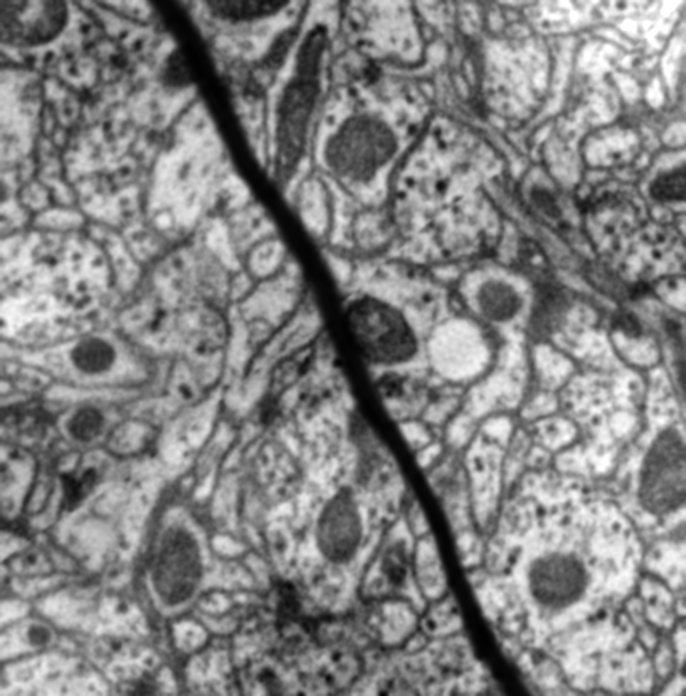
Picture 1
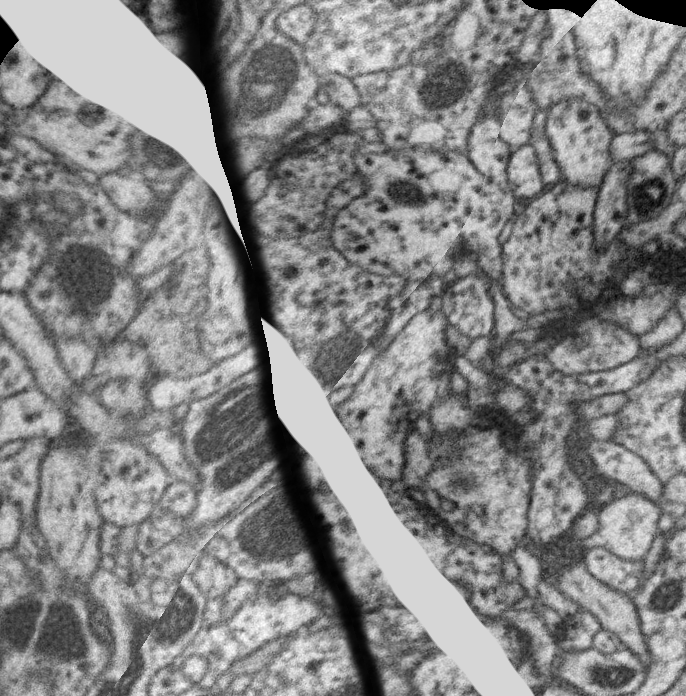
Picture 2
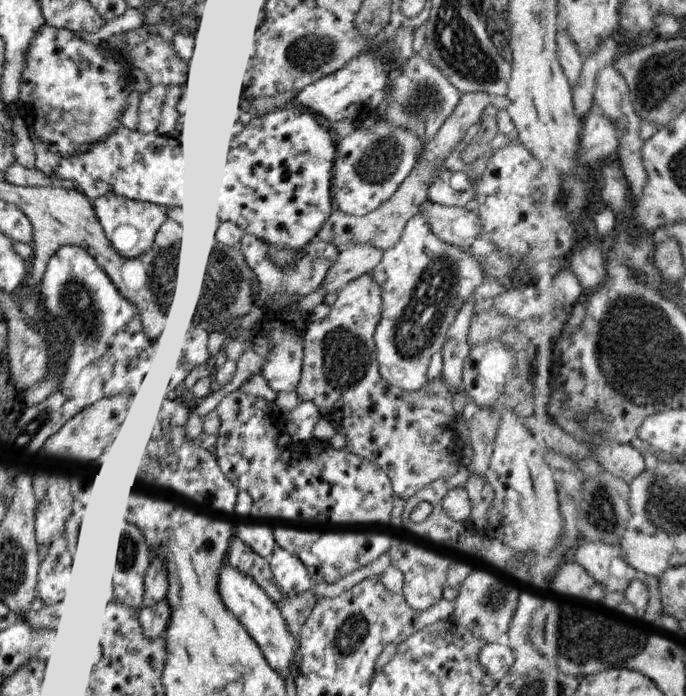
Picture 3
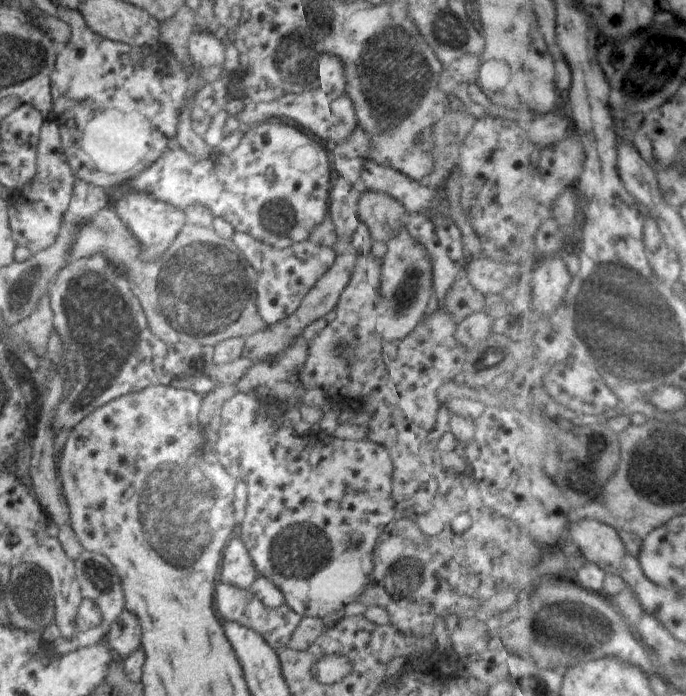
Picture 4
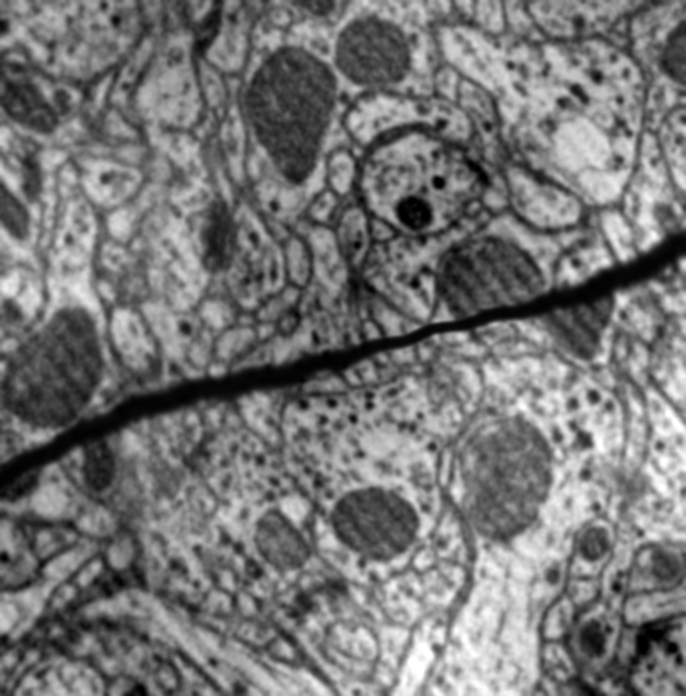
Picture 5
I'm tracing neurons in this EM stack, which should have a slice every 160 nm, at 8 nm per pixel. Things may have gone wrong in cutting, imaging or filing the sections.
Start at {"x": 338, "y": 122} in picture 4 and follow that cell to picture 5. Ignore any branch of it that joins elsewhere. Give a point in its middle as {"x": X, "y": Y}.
{"x": 342, "y": 167}

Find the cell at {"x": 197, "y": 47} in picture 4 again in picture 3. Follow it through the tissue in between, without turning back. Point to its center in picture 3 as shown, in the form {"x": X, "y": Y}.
{"x": 156, "y": 58}

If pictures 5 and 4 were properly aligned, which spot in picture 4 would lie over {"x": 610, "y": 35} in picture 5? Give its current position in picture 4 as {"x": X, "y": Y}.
{"x": 86, "y": 37}

